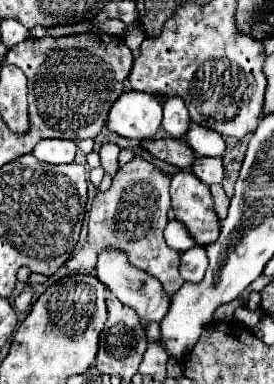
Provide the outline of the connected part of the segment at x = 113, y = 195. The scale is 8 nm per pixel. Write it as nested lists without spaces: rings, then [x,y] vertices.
[[[134,156],[124,168],[114,176],[112,186],[106,192],[98,192],[90,216],[88,216],[88,238],[82,250],[66,262],[68,274],[92,274],[96,268],[96,258],[102,250],[120,250],[128,256],[128,262],[150,276],[158,278],[168,294],[174,294],[182,288],[184,280],[178,274],[180,254],[170,250],[164,242],[164,226],[168,222],[170,210],[170,176],[154,168],[140,156]]]

